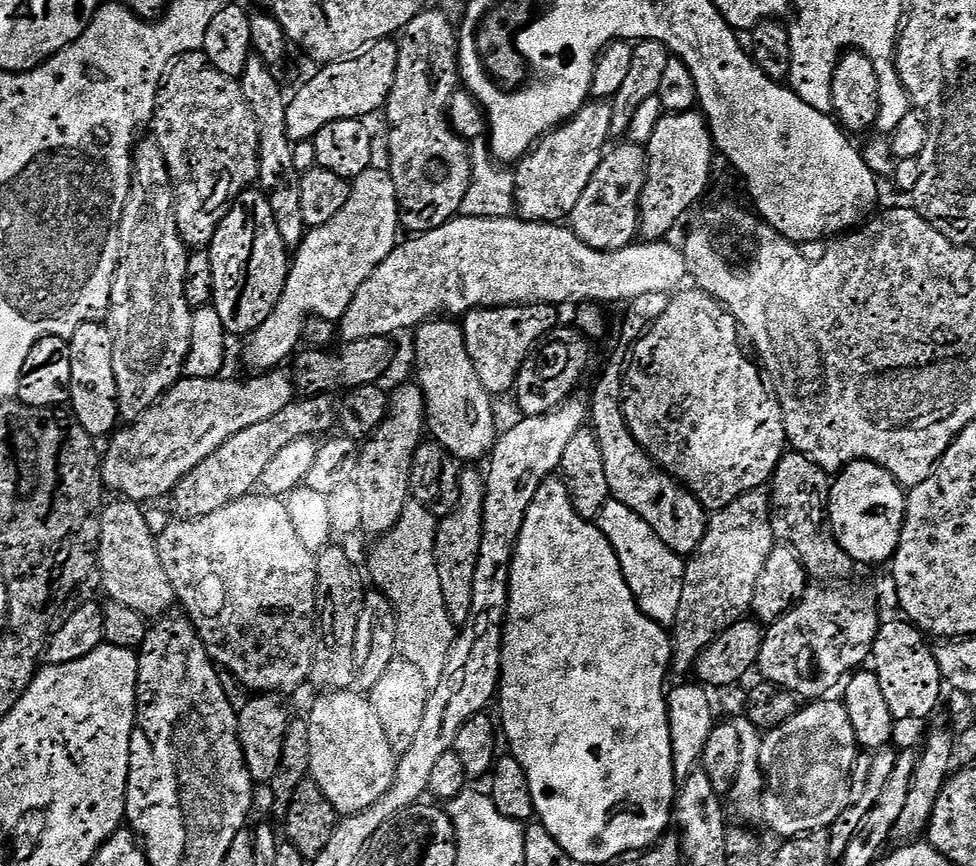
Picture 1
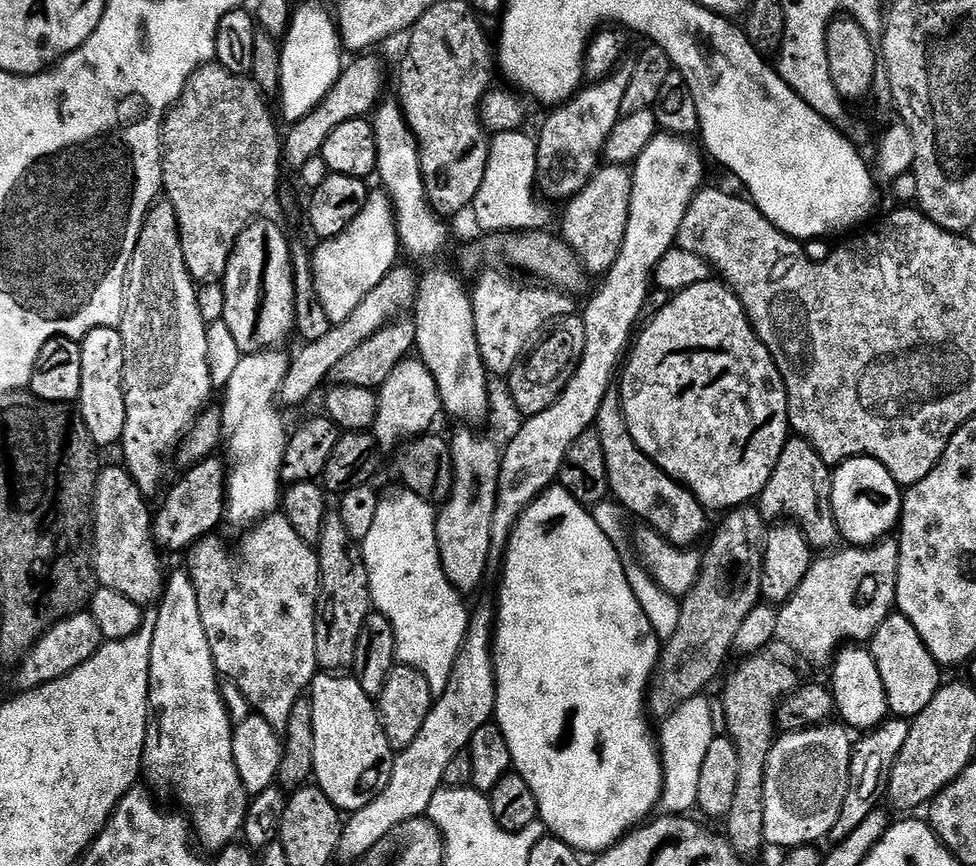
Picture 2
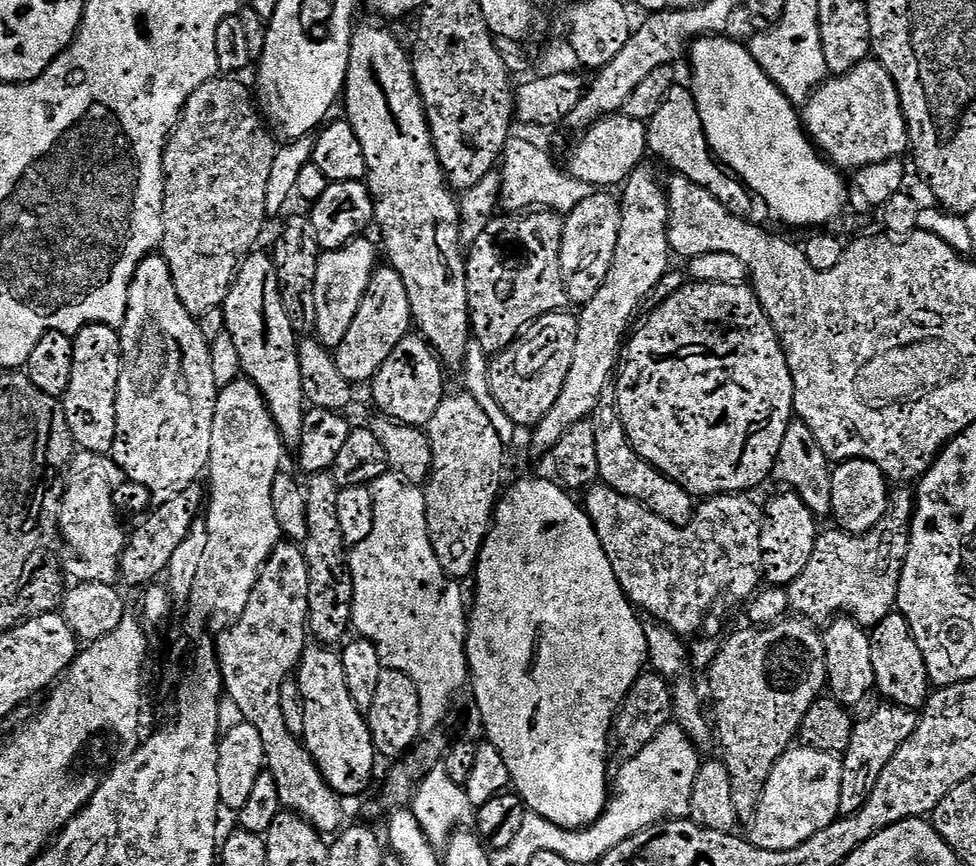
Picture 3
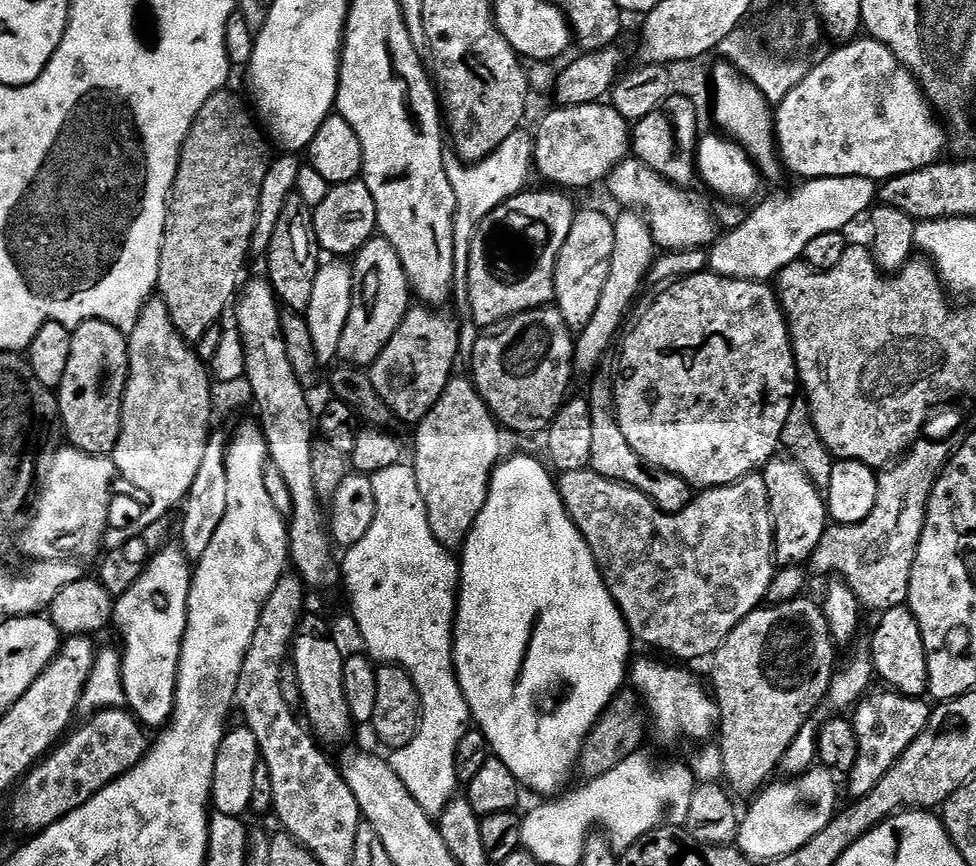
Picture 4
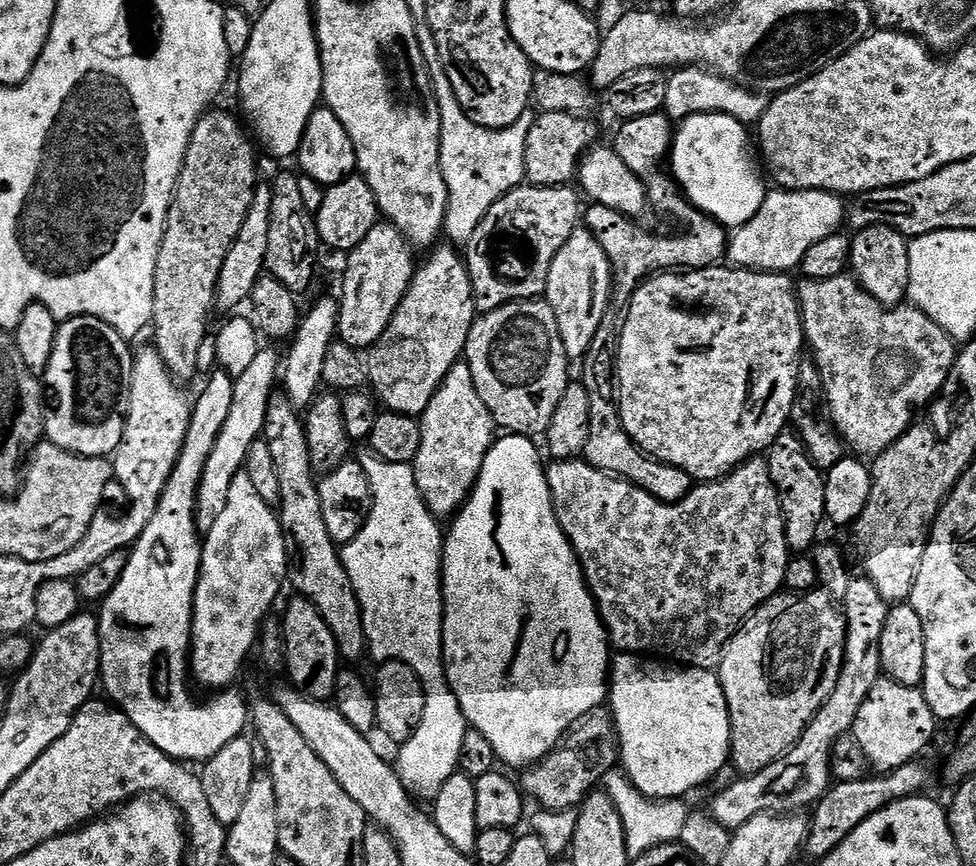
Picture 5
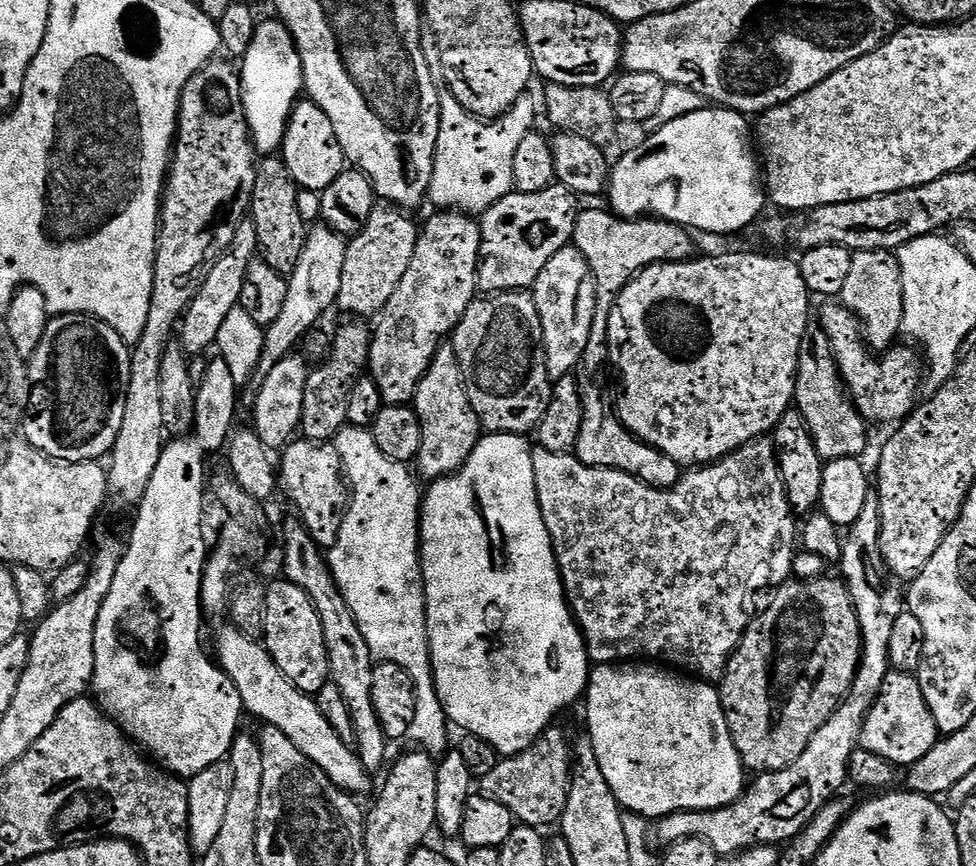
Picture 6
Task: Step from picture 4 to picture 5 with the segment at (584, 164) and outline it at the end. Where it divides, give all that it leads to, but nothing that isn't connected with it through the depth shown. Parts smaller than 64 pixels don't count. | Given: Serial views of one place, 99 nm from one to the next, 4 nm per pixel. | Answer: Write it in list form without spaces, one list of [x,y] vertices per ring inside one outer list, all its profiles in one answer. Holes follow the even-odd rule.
[[[562,111],[540,112],[537,115],[528,133],[525,154],[526,180],[533,187],[565,187],[577,177],[584,153],[597,143],[598,128],[591,120]]]

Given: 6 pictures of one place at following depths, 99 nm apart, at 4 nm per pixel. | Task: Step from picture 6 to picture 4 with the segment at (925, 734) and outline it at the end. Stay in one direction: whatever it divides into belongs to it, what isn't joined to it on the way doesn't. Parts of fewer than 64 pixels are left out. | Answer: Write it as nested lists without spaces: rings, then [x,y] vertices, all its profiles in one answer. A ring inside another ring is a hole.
[[[895,690],[883,691],[865,695],[854,709],[856,717],[850,720],[851,728],[857,736],[856,765],[846,776],[848,792],[852,798],[871,794],[874,786],[878,786],[878,782],[886,778],[888,771],[900,761],[914,738],[918,738],[918,734],[922,734],[922,730],[928,725],[930,708],[923,704],[923,699],[904,696]]]

